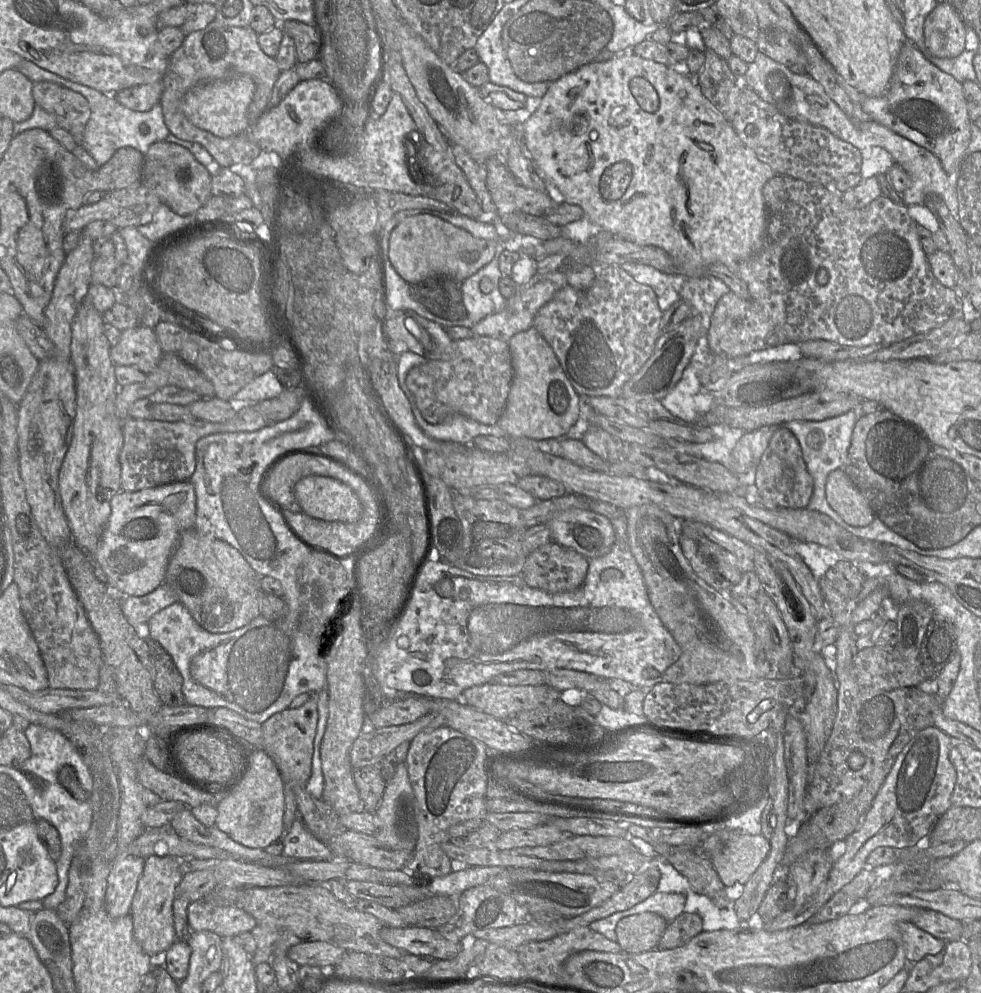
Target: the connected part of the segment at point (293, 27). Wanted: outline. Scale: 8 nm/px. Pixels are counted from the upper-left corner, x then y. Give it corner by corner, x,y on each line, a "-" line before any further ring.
286,20
279,22
278,25
293,39
298,63
305,63
318,57
321,40
312,24
298,20

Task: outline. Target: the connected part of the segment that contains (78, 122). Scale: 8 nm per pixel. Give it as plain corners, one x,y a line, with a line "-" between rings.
50,81
33,82
35,104
54,116
57,127
67,130
82,145
90,117
88,100
79,92

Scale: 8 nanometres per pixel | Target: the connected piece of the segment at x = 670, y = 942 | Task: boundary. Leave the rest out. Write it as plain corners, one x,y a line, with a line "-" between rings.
683,912
668,923
656,949
681,946
703,931
703,919
698,913

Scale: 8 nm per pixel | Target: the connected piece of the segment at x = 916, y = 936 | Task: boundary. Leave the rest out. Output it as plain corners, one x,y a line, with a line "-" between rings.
901,922
899,928
906,959
913,963
921,960
926,955
937,954
945,949
946,941
934,937
911,922

